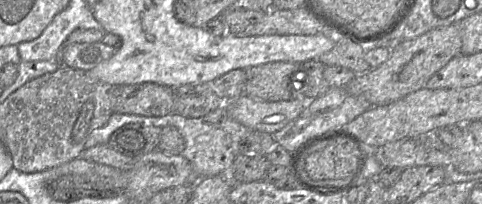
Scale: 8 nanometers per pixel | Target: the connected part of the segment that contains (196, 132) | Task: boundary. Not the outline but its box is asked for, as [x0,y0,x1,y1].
[85,105,250,184]

